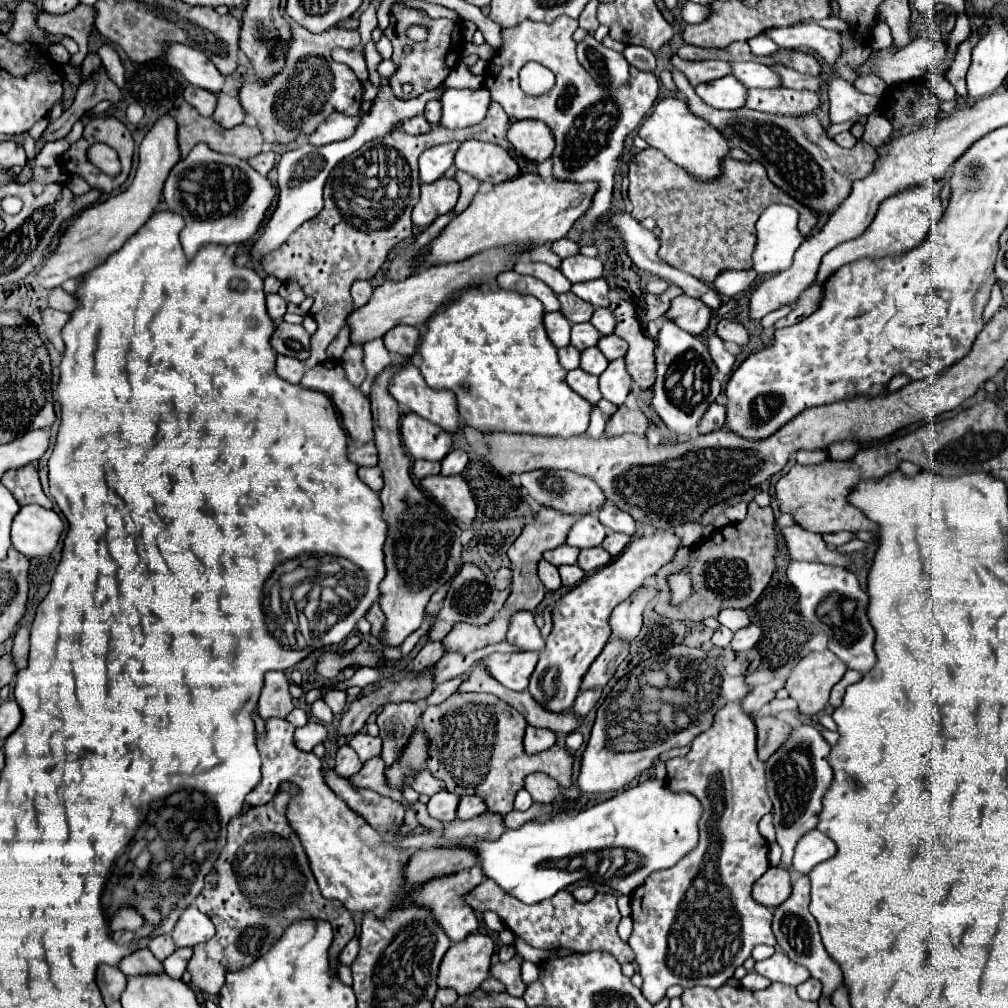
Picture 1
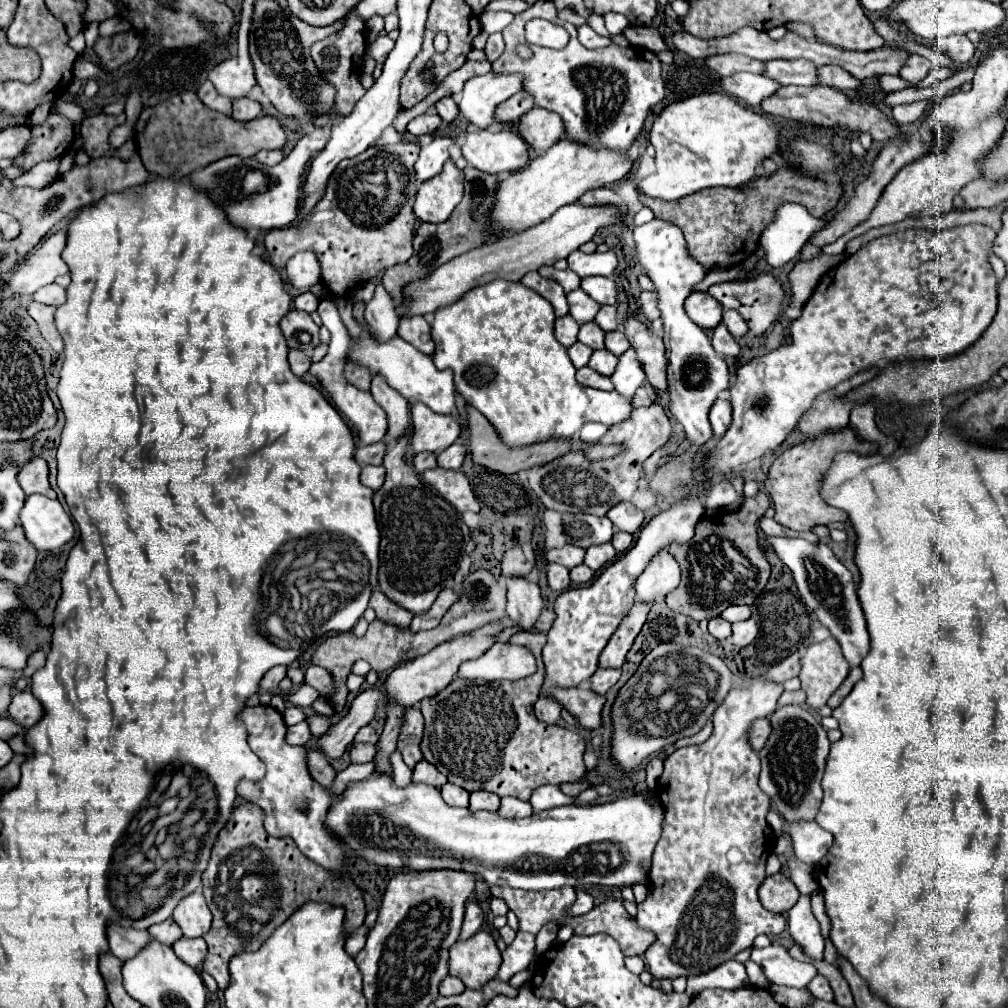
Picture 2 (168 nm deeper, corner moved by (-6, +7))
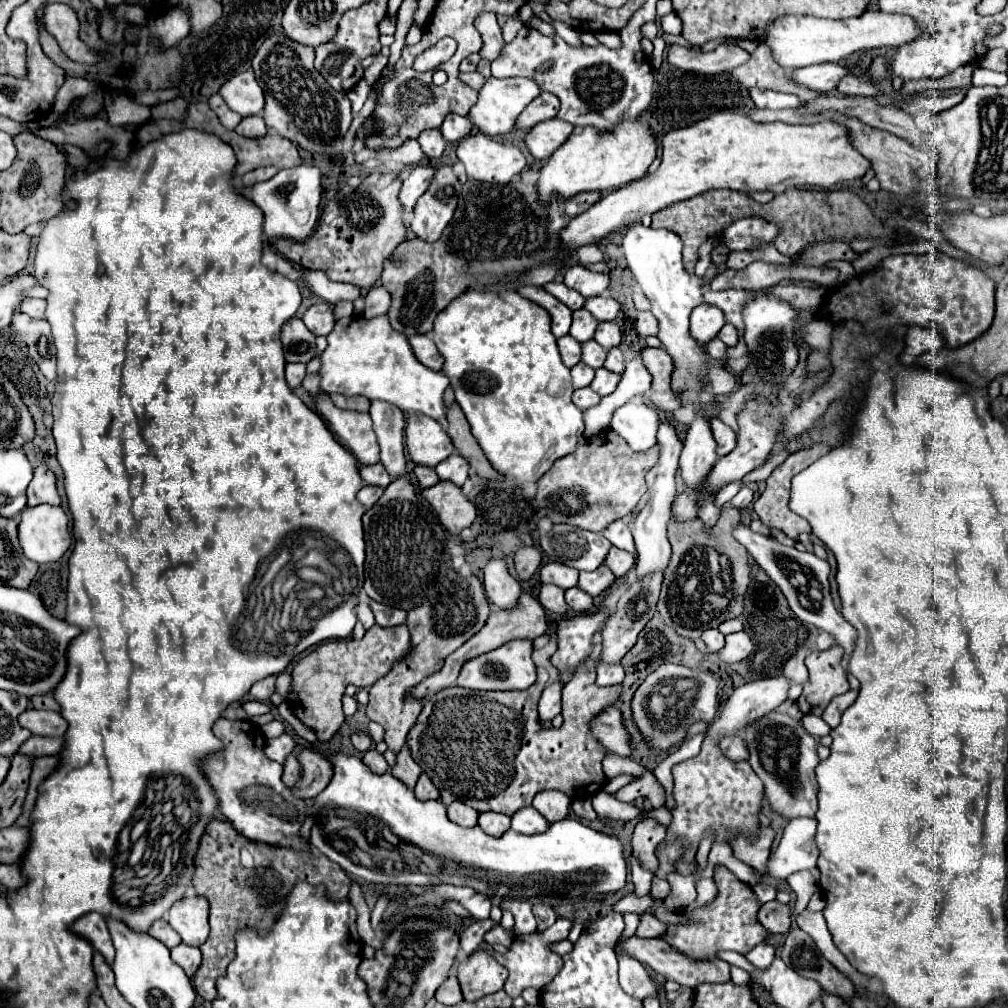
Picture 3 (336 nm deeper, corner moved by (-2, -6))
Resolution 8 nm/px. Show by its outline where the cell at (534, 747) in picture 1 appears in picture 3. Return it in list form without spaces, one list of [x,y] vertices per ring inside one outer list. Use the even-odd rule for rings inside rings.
[[[552,681],[546,685],[542,697],[540,697],[540,703],[538,703],[538,713],[540,713],[540,719],[554,719],[560,711],[562,711],[562,687],[564,683],[562,681]]]

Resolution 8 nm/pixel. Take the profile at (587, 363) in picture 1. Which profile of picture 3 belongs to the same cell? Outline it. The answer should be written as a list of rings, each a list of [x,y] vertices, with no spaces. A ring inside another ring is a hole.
[[[600,367],[600,369],[596,371],[596,377],[594,377],[594,381],[590,383],[590,387],[592,387],[600,397],[606,397],[606,395],[614,393],[614,389],[618,387],[618,383],[620,383],[620,375],[616,375],[616,373]]]

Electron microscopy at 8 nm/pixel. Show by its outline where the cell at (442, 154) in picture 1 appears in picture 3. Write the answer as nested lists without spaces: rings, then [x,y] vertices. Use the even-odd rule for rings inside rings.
[[[418,165],[418,167],[414,167],[412,173],[402,181],[400,203],[402,203],[404,211],[412,211],[412,209],[414,209],[416,199],[428,189],[432,177],[434,177],[434,167]]]

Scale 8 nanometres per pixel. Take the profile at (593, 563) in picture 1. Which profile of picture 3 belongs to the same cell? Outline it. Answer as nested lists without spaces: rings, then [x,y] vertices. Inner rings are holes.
[[[600,565],[600,569],[592,571],[592,573],[580,573],[580,581],[578,587],[582,591],[586,591],[592,597],[602,595],[604,591],[608,591],[612,587],[612,583],[616,581],[616,577],[612,575],[612,571],[608,571],[606,565]]]

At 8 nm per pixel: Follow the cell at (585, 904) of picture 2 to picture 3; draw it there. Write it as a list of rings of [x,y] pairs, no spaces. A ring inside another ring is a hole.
[[[558,917],[556,923],[552,927],[548,927],[548,929],[544,929],[544,931],[534,931],[530,935],[518,935],[518,937],[514,937],[510,949],[504,955],[500,955],[500,953],[494,951],[494,959],[510,971],[510,975],[506,979],[506,985],[504,985],[504,991],[510,997],[518,997],[528,987],[534,987],[534,989],[540,991],[544,985],[548,985],[548,981],[552,981],[552,977],[558,973],[558,969],[562,965],[562,957],[556,955],[550,949],[550,945],[556,943],[556,941],[564,941],[568,937],[570,927],[572,927],[572,923],[568,919]]]

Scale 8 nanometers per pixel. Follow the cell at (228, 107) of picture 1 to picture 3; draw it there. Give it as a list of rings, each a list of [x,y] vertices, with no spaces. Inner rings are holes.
[[[252,115],[252,117],[246,117],[240,121],[240,125],[236,127],[236,133],[242,137],[258,139],[258,137],[264,137],[268,133],[268,129],[266,129],[262,115]]]

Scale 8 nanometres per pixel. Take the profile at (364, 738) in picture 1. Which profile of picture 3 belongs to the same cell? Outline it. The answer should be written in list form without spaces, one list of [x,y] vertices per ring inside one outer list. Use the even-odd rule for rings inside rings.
[[[354,733],[352,735],[352,745],[358,749],[358,751],[368,751],[372,747],[372,739],[368,733]]]

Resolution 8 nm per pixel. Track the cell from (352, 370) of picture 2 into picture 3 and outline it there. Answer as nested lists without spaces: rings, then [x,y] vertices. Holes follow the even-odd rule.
[[[330,395],[330,399],[332,399],[332,403],[336,405],[336,407],[340,407],[340,409],[350,409],[350,411],[362,411],[362,413],[366,413],[368,411],[368,405],[370,405],[370,401],[366,399],[366,397],[340,397],[340,395]]]

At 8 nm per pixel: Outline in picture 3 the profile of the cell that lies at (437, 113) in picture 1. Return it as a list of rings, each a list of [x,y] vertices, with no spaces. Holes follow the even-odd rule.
[[[450,113],[450,115],[444,119],[440,131],[442,131],[442,135],[444,135],[446,141],[456,143],[456,141],[464,139],[466,135],[470,135],[470,131],[472,131],[472,121],[470,121],[468,117],[460,117],[460,115],[456,115],[456,113]]]

